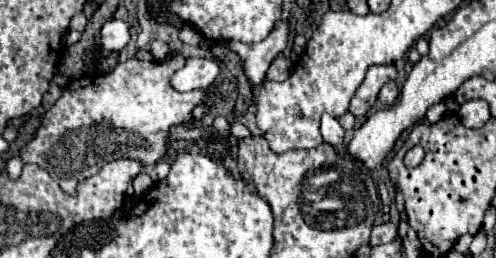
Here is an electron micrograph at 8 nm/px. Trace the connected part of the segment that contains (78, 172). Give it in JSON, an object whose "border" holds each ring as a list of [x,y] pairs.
{"border":[[[174,56],[170,60],[162,62],[148,62],[148,60],[126,60],[118,64],[110,74],[72,80],[68,86],[76,86],[76,90],[64,90],[58,102],[42,116],[42,124],[36,132],[36,136],[20,150],[22,162],[36,162],[44,166],[50,176],[60,184],[62,192],[76,196],[78,182],[94,176],[100,172],[102,164],[108,160],[118,158],[132,158],[138,160],[142,166],[156,164],[162,160],[168,152],[168,144],[172,142],[170,128],[174,124],[186,124],[190,128],[194,120],[192,110],[206,102],[208,94],[206,90],[190,90],[190,92],[178,92],[172,88],[170,80],[174,72],[178,72],[186,64],[184,56]]]}

